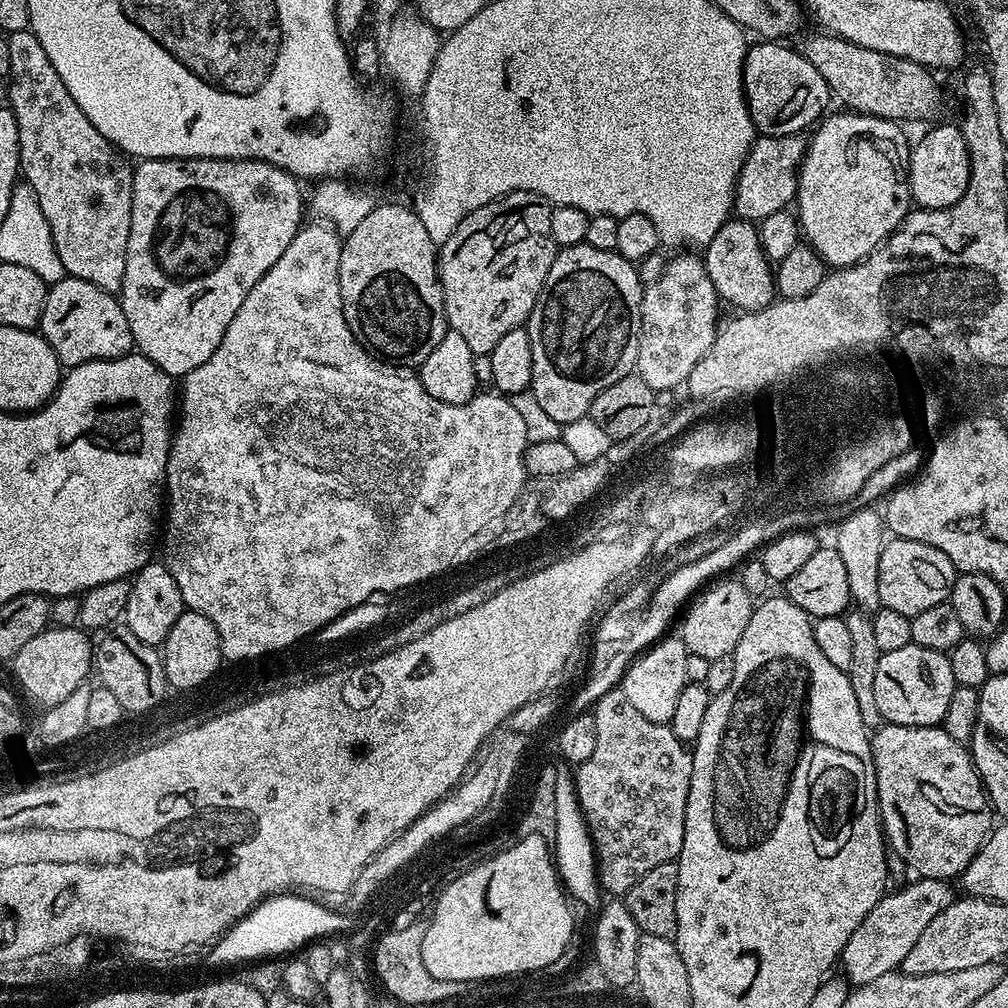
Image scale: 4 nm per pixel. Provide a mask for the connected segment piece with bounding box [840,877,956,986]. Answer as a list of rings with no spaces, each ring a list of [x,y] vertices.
[[[921,877],[920,879],[914,880],[914,883],[908,885],[906,888],[892,893],[887,893],[883,899],[881,899],[877,906],[874,906],[874,909],[870,910],[870,913],[859,923],[858,929],[854,930],[854,934],[850,936],[847,940],[846,946],[843,948],[841,952],[841,959],[840,959],[840,966],[841,969],[844,968],[844,973],[847,976],[847,979],[856,986],[865,984],[866,982],[872,982],[874,978],[881,977],[882,974],[886,974],[888,972],[895,971],[901,964],[903,958],[906,958],[906,955],[910,954],[910,949],[918,942],[919,935],[922,934],[923,930],[926,930],[930,922],[934,920],[938,916],[938,914],[942,913],[953,901],[956,899],[956,893],[953,892],[952,887],[953,885],[949,881],[938,880],[938,879],[930,879],[928,877]]]

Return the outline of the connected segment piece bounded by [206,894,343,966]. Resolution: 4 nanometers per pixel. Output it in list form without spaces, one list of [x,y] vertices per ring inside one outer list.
[[[285,894],[283,896],[271,896],[263,903],[254,906],[243,919],[235,921],[212,945],[206,956],[214,966],[236,964],[238,962],[254,962],[265,958],[272,958],[274,954],[284,954],[300,946],[305,947],[319,938],[326,938],[328,934],[343,933],[343,919],[338,914],[333,914],[319,901],[306,899],[302,896]]]

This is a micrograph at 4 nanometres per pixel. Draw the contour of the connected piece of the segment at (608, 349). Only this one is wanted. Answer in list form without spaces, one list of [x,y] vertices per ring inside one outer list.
[[[583,243],[557,251],[550,274],[546,274],[544,288],[526,325],[532,351],[530,396],[536,399],[537,406],[554,423],[570,426],[589,415],[594,398],[598,398],[606,386],[614,386],[618,378],[629,375],[635,369],[644,290],[637,265],[622,258],[615,250],[607,252]]]

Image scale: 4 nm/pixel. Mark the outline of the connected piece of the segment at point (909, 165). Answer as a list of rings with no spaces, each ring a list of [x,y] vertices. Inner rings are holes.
[[[940,124],[932,128],[912,148],[912,157],[906,160],[906,187],[911,199],[916,200],[921,209],[948,208],[962,194],[968,185],[970,166],[964,135],[953,124]]]

